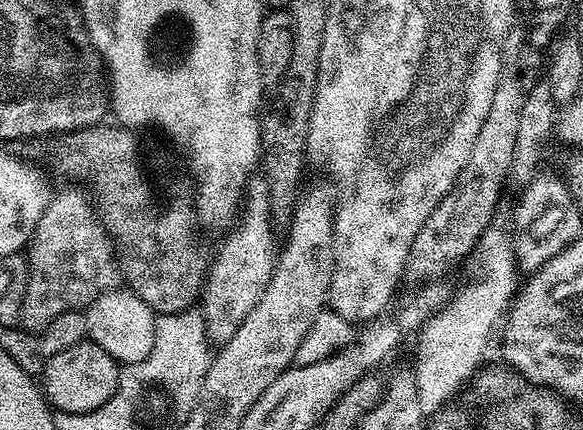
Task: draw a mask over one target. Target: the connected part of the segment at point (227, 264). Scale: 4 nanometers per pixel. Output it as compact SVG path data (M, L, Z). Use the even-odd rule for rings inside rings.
M263 178L252 179L247 186L237 226L232 227L226 233L226 236L228 235L227 241L220 246L219 253L216 256L214 253L209 264L207 283L203 286L201 297L203 321L207 327L208 340L216 345L226 344L229 338L233 338L233 334L237 334L237 330L243 325L245 318L249 318L249 310L253 310L253 306L257 306L257 302L273 274L277 259L277 240L275 244L275 232L271 229L271 224L273 225L273 217L271 214L271 199L267 193L267 181Z

